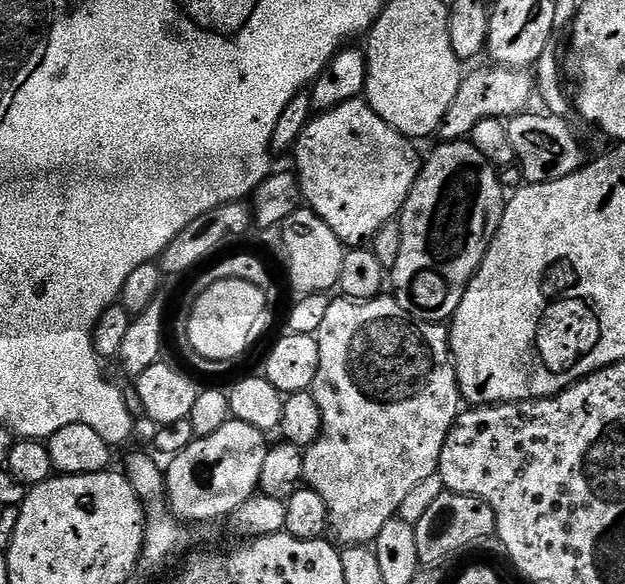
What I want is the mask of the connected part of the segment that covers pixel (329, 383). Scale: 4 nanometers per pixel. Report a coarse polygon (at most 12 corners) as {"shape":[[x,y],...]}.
{"shape":[[331,299],[302,479],[370,546],[460,415],[445,323]]}

